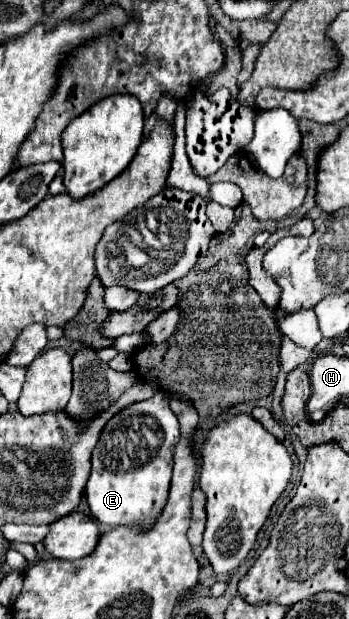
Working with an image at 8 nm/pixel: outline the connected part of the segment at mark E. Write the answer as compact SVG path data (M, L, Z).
M159 392L143 402L135 402L117 412L105 424L97 446L93 448L93 468L85 492L93 518L107 526L131 526L143 530L151 528L155 520L161 516L163 506L167 504L171 470L173 470L173 450L177 440L179 440L179 422L169 408L169 398L165 392Z

